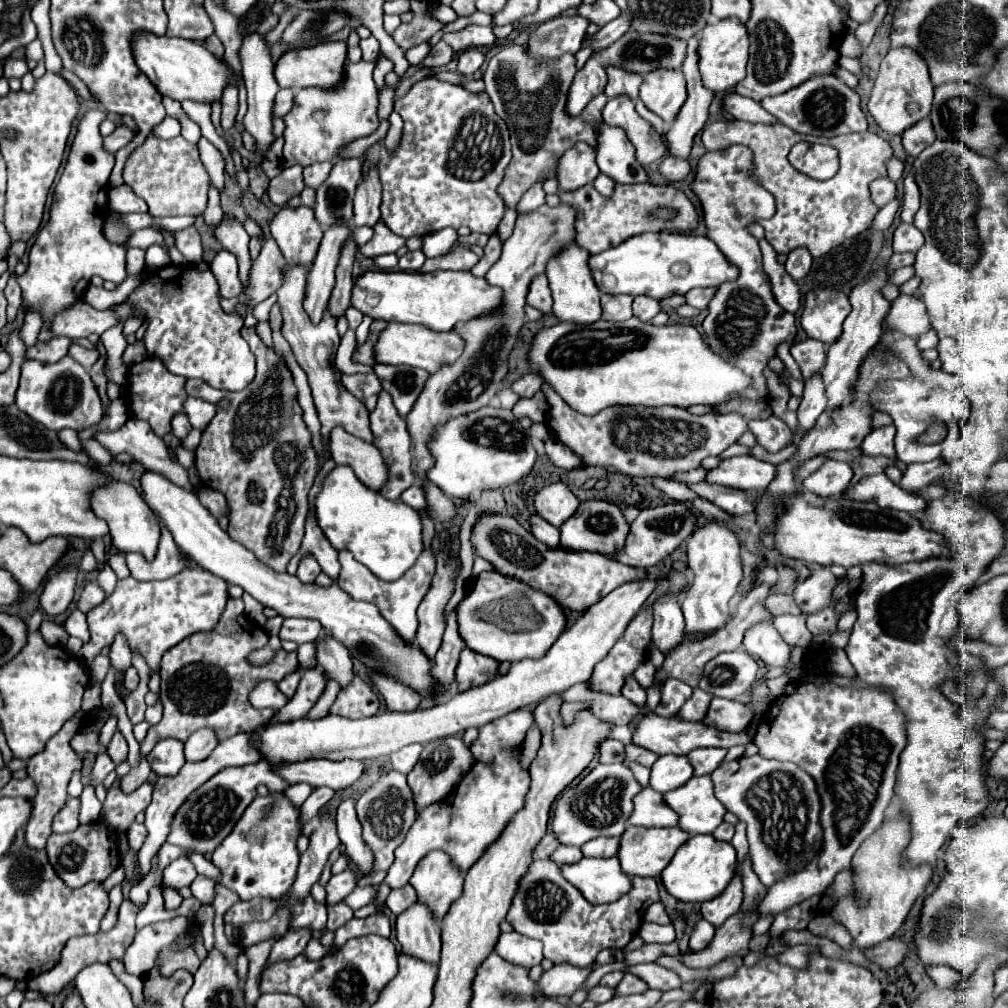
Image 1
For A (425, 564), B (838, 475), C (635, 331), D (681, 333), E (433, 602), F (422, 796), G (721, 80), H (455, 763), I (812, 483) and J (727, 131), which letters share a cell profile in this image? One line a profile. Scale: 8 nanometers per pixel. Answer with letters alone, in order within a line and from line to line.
A
B I
C D
E
F H
G
J

